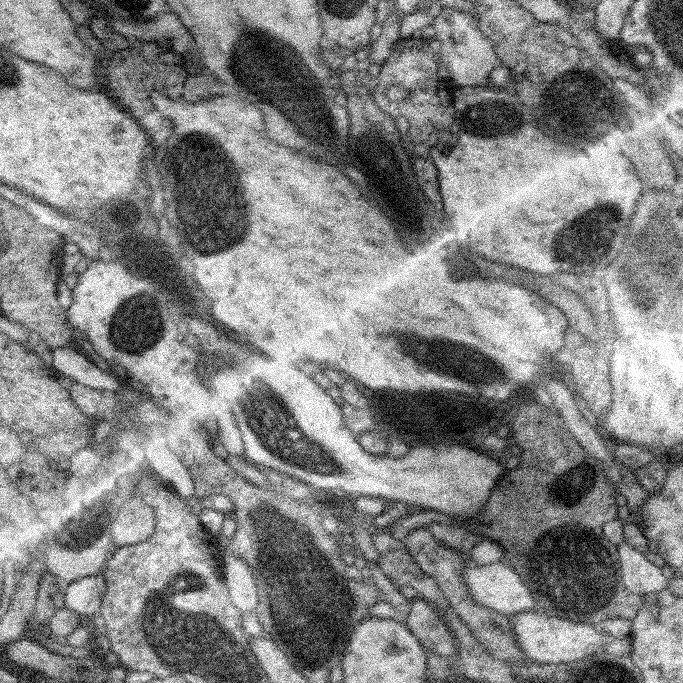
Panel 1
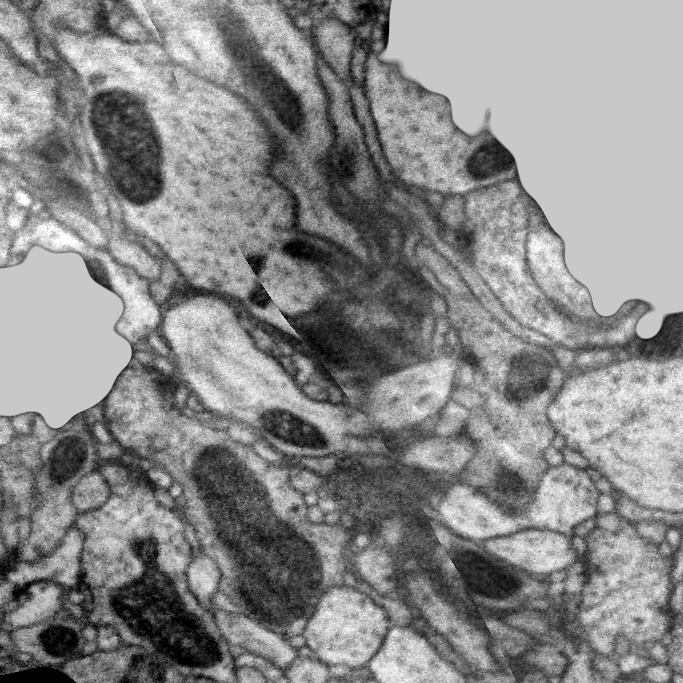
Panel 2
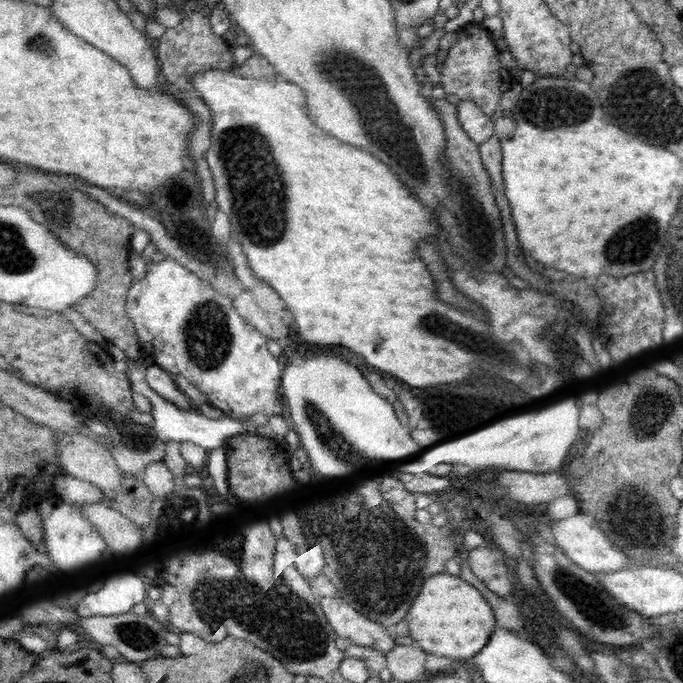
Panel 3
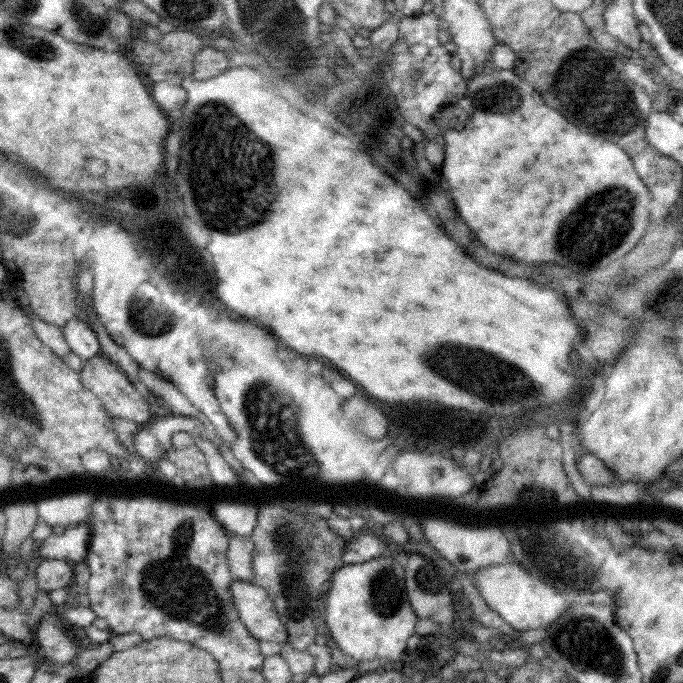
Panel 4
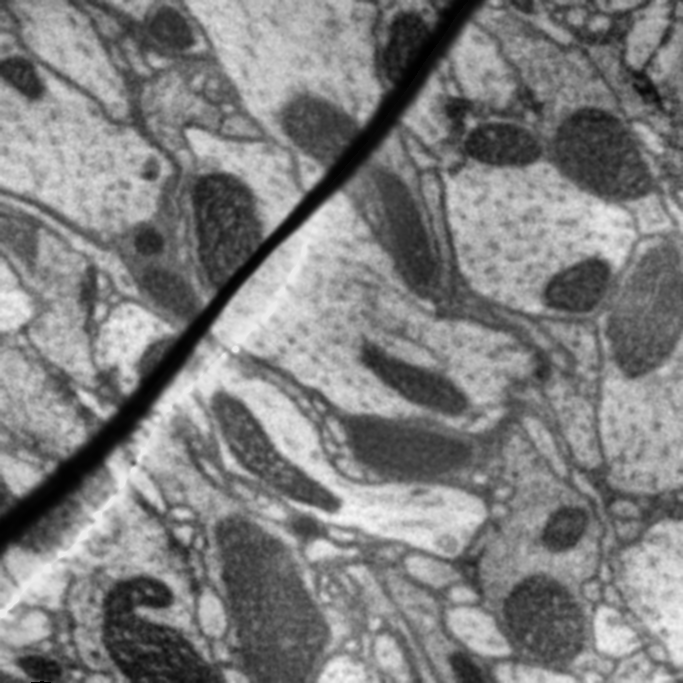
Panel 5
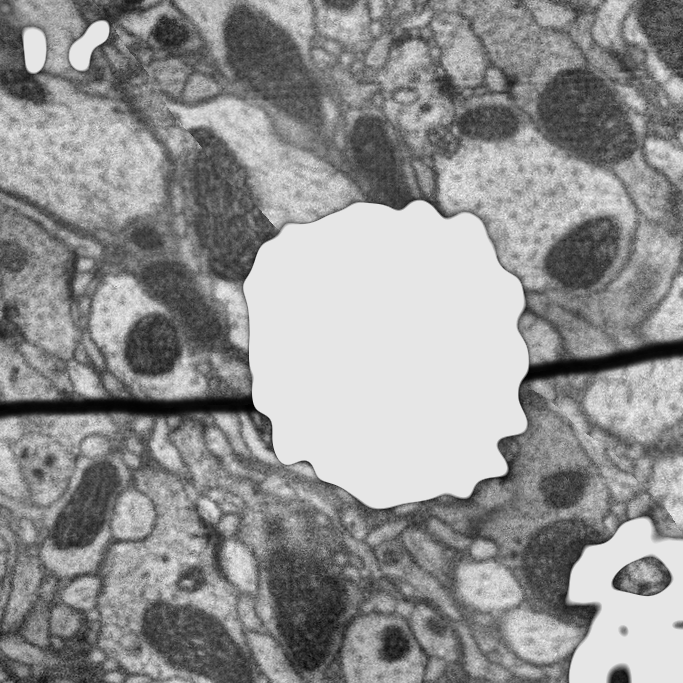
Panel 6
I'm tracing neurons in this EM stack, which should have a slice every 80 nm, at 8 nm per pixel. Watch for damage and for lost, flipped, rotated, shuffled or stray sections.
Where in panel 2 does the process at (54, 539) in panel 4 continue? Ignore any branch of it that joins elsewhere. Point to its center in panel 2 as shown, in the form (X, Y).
(64, 566)

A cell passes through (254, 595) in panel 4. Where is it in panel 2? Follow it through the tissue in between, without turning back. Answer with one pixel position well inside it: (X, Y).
(239, 629)

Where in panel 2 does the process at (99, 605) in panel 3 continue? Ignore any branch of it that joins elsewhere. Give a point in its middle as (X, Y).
(39, 602)

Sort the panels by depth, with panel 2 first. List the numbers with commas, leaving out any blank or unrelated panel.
2, 3, 5, 1, 6, 4

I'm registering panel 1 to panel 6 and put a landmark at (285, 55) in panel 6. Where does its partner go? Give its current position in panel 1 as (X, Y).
(287, 59)

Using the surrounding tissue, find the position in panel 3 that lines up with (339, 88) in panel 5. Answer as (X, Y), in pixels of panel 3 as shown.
(347, 17)

